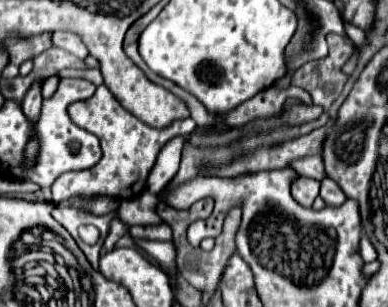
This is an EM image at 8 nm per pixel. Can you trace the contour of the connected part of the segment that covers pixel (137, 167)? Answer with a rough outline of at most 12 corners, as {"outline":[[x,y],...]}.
{"outline":[[100,84],[68,106],[100,138],[102,158],[64,172],[54,202],[74,194],[132,199],[160,148],[196,128],[192,118],[152,128]]}

